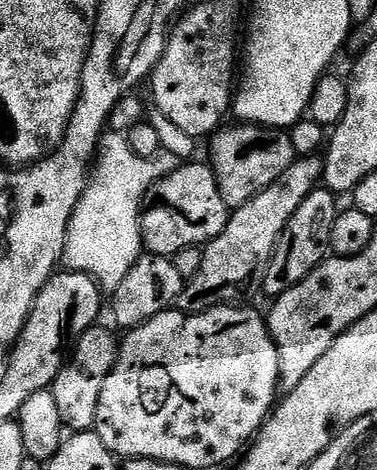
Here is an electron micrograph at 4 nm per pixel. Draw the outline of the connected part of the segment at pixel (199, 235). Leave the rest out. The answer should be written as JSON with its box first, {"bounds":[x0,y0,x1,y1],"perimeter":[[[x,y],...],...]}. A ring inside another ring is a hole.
{"bounds":[141,162,231,258],"perimeter":[[[189,162],[178,165],[167,176],[145,193],[145,204],[141,212],[141,241],[144,249],[164,258],[178,254],[188,246],[204,247],[223,228],[227,228],[231,211],[219,192],[217,177],[212,165]]]}

